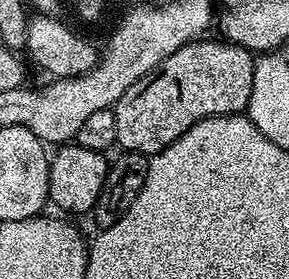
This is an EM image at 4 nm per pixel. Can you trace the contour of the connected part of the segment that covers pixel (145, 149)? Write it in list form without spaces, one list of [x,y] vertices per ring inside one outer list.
[[[193,40],[166,56],[116,101],[116,146],[121,151],[151,156],[174,144],[182,132],[202,120],[247,111],[256,67],[253,51],[227,40],[204,41]]]

